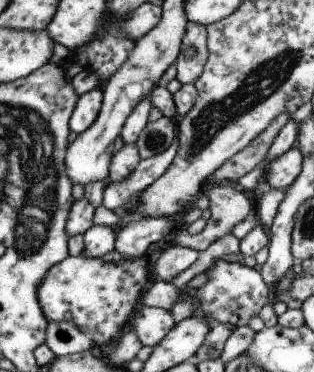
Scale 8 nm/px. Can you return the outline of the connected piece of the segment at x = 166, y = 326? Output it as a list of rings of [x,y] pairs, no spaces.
[[[141,305],[140,310],[132,317],[130,327],[144,345],[158,346],[176,325],[171,310]]]

